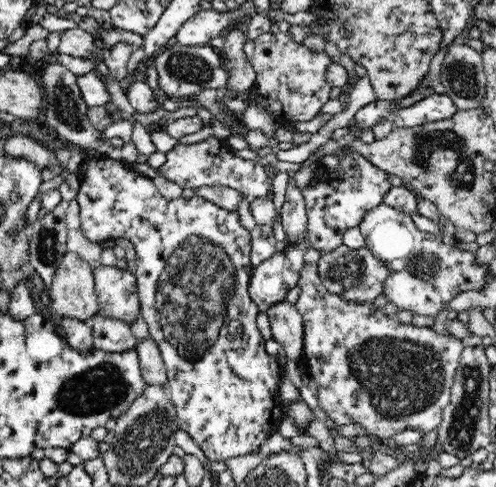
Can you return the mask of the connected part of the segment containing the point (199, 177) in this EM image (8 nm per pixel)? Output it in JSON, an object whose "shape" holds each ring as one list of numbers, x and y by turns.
{"shape":[[208,138,194,145,176,145,166,154,166,162,159,167,159,171,166,180,176,182,183,189,226,186,238,190,249,199,266,198,268,192,271,192,271,180,266,175,265,166,236,156,226,138]]}

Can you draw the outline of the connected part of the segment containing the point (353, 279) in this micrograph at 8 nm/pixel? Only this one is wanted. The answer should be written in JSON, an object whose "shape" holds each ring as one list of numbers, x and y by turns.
{"shape":[[342,244,330,252,322,253,317,267,322,285,330,293,358,303,373,301,378,295,383,294,386,278,390,276,390,268,376,258,367,246,352,250]]}

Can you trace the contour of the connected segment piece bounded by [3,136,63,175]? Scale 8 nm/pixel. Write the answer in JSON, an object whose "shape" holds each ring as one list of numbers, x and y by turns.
{"shape":[[10,136,10,138,4,138,3,142,4,149,8,151,8,155,24,158,25,160,34,163,40,170,49,167,55,175,63,172,58,166,56,154,38,144,33,138]]}

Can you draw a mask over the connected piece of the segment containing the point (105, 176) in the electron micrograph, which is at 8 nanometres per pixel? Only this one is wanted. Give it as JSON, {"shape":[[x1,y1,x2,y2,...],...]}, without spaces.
{"shape":[[97,152,90,163,83,164,79,168,79,190,75,196,79,204,80,228,88,240,100,243,107,240,115,241,125,238,134,245,136,251,136,270,138,294,141,304,140,316,146,321,149,335,156,341,161,352,167,370,166,393,170,395,170,401,174,403,177,410,177,421,179,427,190,435,190,438,203,450,209,460,228,460,234,456,242,456,256,451,260,444,268,436,278,430,283,420,283,404,279,393,279,366,278,359,269,355,264,348,265,338,259,331,256,319,260,312,258,305,250,298,249,286,254,266,250,264,250,253,252,250,250,230,241,225,237,210,226,210,217,204,212,204,204,198,194,195,191,198,178,198,171,202,164,199,151,178,136,173,130,164,122,160,111,160,105,158,102,153]]}

